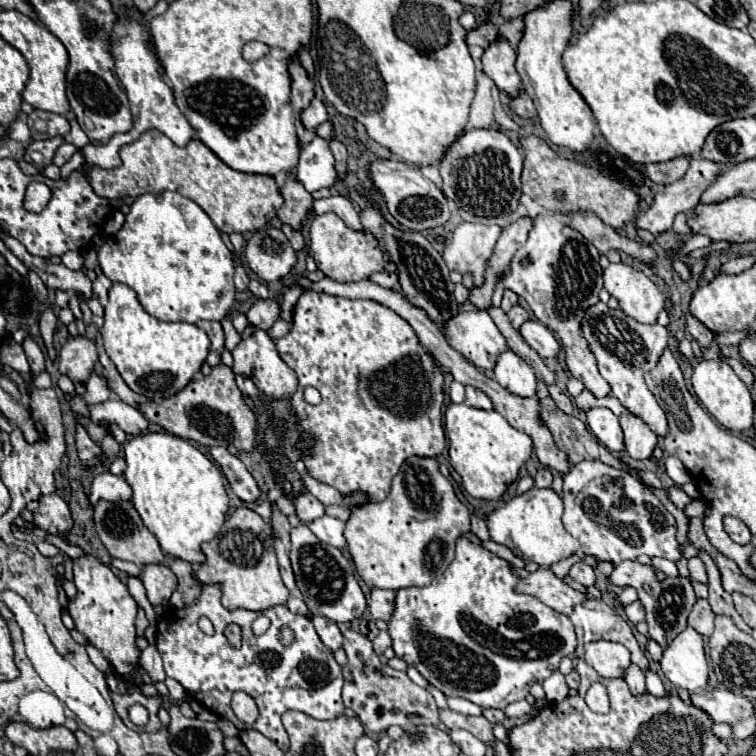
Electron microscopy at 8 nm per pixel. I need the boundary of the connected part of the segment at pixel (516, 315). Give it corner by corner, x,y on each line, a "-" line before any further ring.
514,305
514,307
508,311
508,319
510,319
512,327
518,329
526,319
530,319
530,313
528,313
522,305

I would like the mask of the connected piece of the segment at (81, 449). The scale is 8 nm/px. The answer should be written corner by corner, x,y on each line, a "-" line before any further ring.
76,425
76,445
78,445
78,455
84,463
84,467
98,465
96,455
100,453
100,447
96,447
96,443
88,437
88,433
80,425

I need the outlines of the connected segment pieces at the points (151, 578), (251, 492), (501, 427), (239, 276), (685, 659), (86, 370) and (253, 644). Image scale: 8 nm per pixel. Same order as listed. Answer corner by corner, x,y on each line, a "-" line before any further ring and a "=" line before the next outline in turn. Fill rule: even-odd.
146,565
144,575
142,575
142,583
146,587
146,595
148,595
148,601
152,605
168,607
170,595
176,591
178,581
176,581
176,575
172,573
170,567
166,567
166,565
=
212,447
210,449
210,455
222,465
222,471
232,487
232,491
246,503
252,503
252,501
258,501
260,497
260,489
254,481
254,477
248,473
248,469
244,467
244,463
230,455
226,447
=
450,403
444,413
450,465
462,477
462,487
476,499
498,501
510,483
518,479
520,467
532,455
532,439
514,429
498,411
482,411
466,403
=
234,257
236,261
236,275
234,275
234,283
236,283
236,289
238,291
244,291
248,287
248,273
246,273
246,267
242,263
238,263
238,257
=
686,627
666,647
660,659
668,681
690,693
704,691
708,683
708,663
704,657
704,641
698,631
=
86,335
70,337
70,339
62,345
62,349
60,349
60,373
62,373
62,375
68,375
74,383
86,383
86,379
90,377
96,361
98,361
96,345
94,345
94,341
88,339
=
206,585
204,591
202,591
202,597
198,599
196,605
190,605
186,609
168,609
160,621
158,621
158,637
156,637
156,645
158,645
158,651
162,655
162,661
164,661
164,671
166,671
166,677
172,677
176,679
178,683
182,683
182,687
196,699
200,701
202,705
206,705
210,711
218,713
220,717
232,721
238,729
256,729
260,731
262,735
266,735
268,739
272,739
282,751
288,751
290,743
288,743
288,733
286,729
282,727
282,713
288,711
288,709
294,709
294,711
302,711
306,715
312,715
316,719
334,719
338,715
344,713
344,703
340,699
340,691
342,691
342,673
340,673
340,665
336,663
334,655
330,649
326,649
312,625
312,621
306,617
306,615
294,615
290,613
284,605
276,605
276,607
270,607
268,611
248,611
248,609
226,609
222,603
220,603
220,589
218,585
-
200,615
206,615
212,623
214,623
214,629
216,633
212,637
208,637
204,631
200,631
198,627
198,619
-
260,615
266,615
272,623
268,627
268,631
260,637
256,637
250,629
252,621
-
228,623
238,623
242,627
242,645
240,649
234,649
228,639
224,637
224,629
-
282,627
288,627
292,633
294,633
294,641
284,645
280,641
280,629
-
234,691
246,691
250,697
254,697
254,701
258,703
258,709
260,709
260,717
256,723
252,725
246,725
242,723
230,709
230,699
232,699
232,693

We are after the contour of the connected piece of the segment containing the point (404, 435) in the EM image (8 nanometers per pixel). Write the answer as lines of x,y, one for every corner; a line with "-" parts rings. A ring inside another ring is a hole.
304,291
294,307
292,331
278,339
276,347
282,351
282,361
298,375
298,389
290,403
296,427
306,439
298,441
296,447
302,451
306,469
314,479
338,489
342,495
364,493
370,503
380,503
386,499
394,475
408,457
438,457
446,447
440,413
444,403
444,375
432,355
418,341
412,325
392,309
376,301
352,301
326,293
-
362,369
384,373
388,379
388,393
384,395
378,391
370,401
362,401
358,395
-
308,385
320,391
322,401
318,405
306,403
304,387

